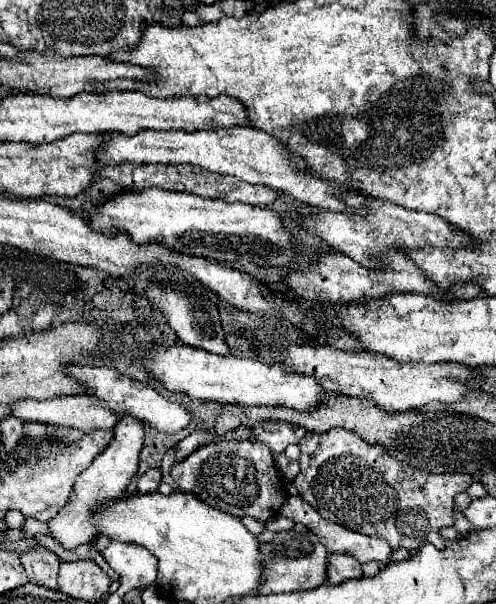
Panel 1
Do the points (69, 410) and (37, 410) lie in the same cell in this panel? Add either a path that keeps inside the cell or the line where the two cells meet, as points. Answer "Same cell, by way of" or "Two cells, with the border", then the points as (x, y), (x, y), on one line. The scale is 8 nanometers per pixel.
Same cell, by way of (53, 410)

